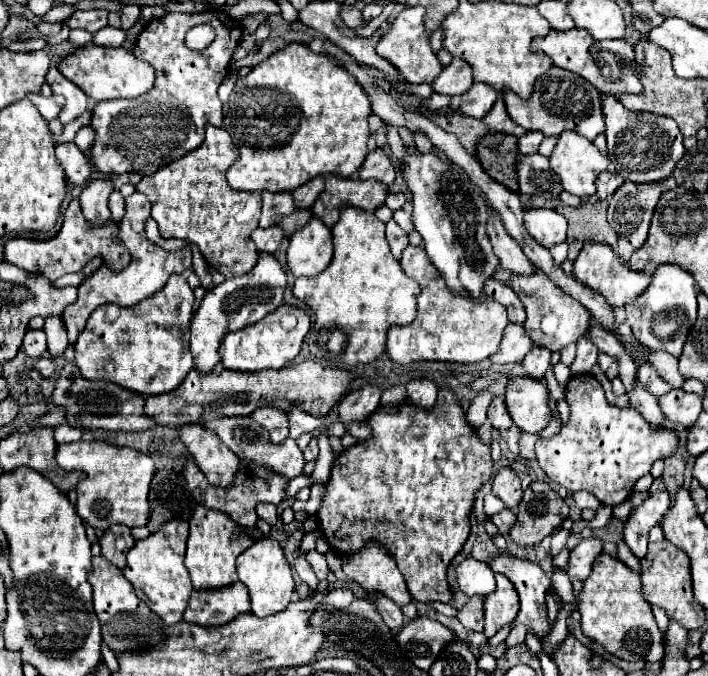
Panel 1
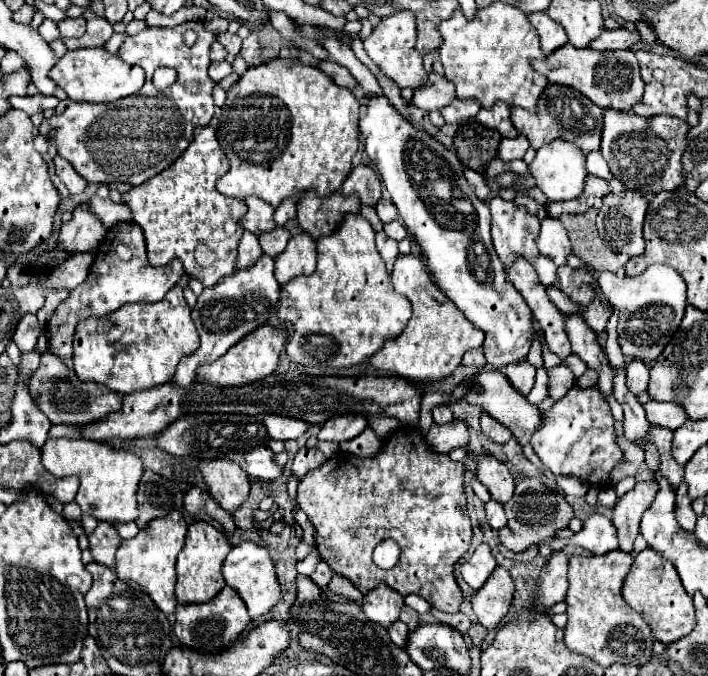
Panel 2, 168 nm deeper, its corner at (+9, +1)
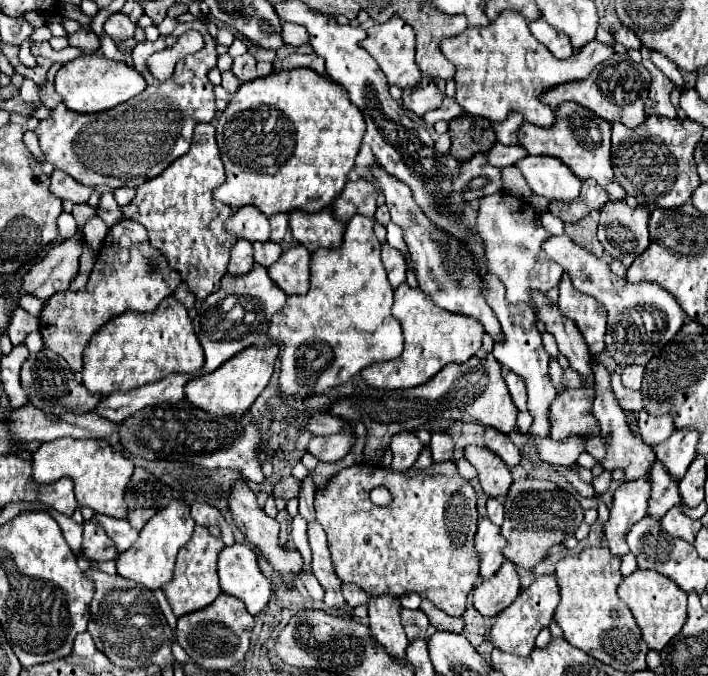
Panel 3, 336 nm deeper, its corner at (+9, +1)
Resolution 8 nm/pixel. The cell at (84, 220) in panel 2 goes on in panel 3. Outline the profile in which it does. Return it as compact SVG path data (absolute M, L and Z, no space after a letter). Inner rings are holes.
M76 233L74 239L52 247L50 253L24 275L22 289L42 301L48 301L58 291L66 291L78 275L80 255L82 239L80 233Z

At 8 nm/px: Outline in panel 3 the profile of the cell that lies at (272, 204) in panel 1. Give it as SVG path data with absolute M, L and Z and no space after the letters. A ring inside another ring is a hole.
M240 207L226 223L224 229L232 235L236 235L238 239L246 239L250 243L256 241L268 241L270 235L270 223L266 219L266 215L260 215L260 211L256 211L256 207Z

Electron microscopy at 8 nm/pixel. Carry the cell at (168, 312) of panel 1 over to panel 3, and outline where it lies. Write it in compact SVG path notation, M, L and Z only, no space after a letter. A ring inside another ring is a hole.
M172 297L164 299L160 307L150 315L136 315L132 311L120 315L112 323L104 325L104 331L96 333L96 339L86 347L84 351L84 371L82 371L82 383L90 393L98 393L102 397L108 397L118 391L132 391L148 383L156 383L172 373L188 373L196 375L204 367L204 351L202 345L194 333L192 321L188 317L188 311L182 303L174 301Z

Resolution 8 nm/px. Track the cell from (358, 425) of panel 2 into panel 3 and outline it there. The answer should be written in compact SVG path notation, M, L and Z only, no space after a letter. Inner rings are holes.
M344 431L344 435L326 435L326 437L314 437L308 443L308 453L314 455L318 461L334 463L340 461L352 447L352 435Z

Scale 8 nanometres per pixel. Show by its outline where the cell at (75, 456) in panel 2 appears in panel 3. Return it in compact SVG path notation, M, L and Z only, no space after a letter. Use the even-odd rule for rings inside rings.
M60 437L48 443L42 443L38 451L32 453L32 479L36 483L54 483L62 477L70 477L74 483L74 495L78 505L90 507L100 515L124 519L126 501L124 491L128 479L132 477L134 463L122 453L114 451L104 439L72 439Z

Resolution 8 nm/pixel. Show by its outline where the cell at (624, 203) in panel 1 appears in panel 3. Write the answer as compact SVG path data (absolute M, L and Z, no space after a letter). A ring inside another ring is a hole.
M626 201L606 203L600 209L598 239L614 259L628 267L650 245L648 219L646 207L632 207Z

